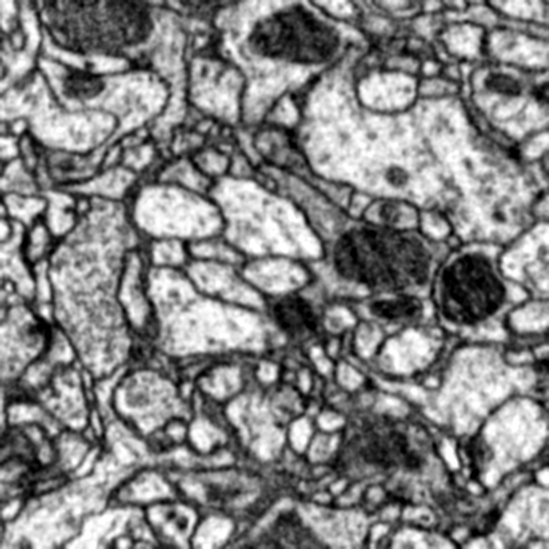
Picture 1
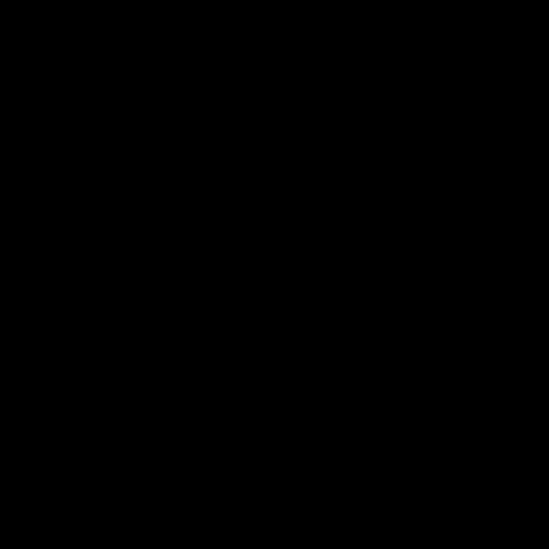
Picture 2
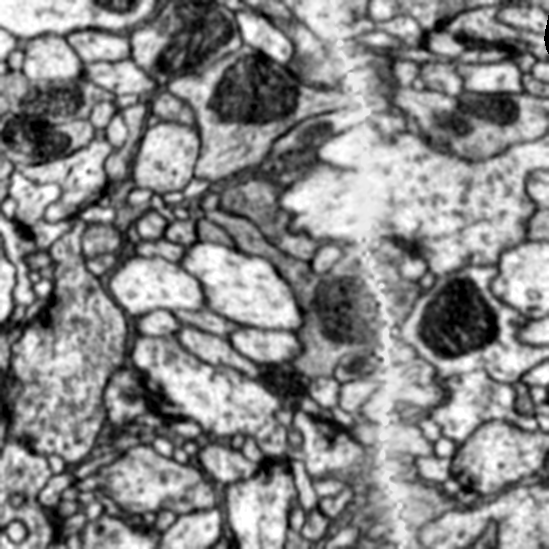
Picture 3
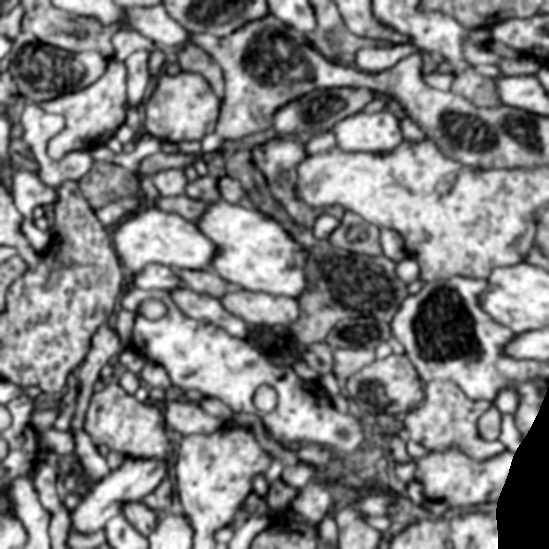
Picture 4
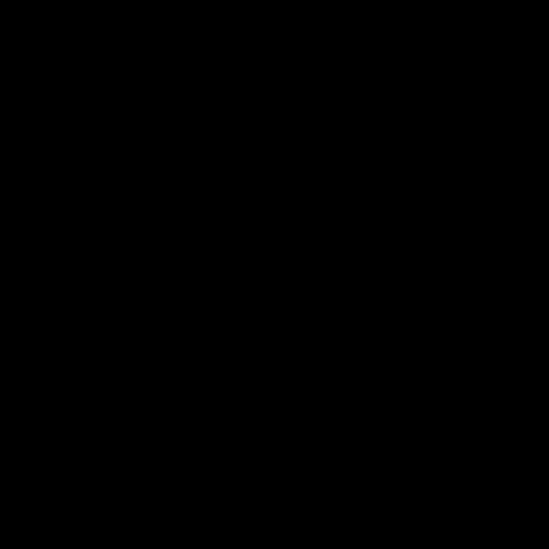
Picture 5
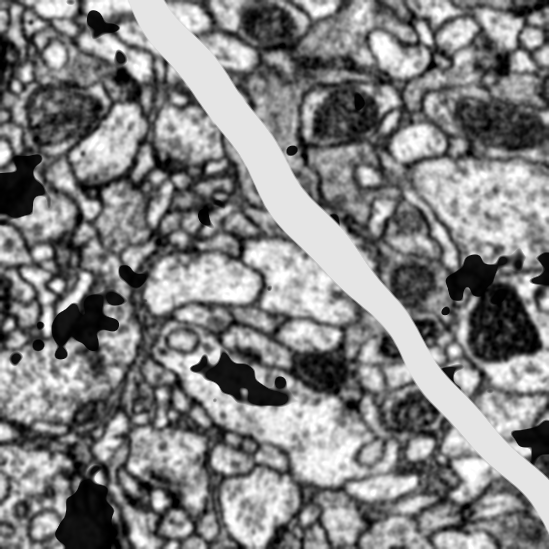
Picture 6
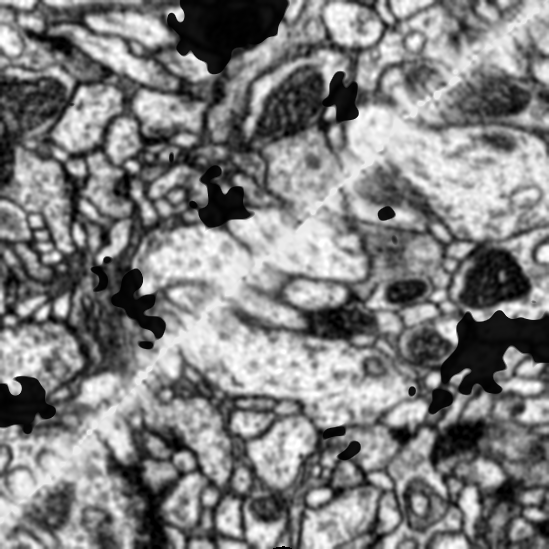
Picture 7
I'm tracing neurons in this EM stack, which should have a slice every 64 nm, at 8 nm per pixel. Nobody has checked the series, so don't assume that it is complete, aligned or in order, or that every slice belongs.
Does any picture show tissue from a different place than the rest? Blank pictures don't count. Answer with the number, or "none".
none

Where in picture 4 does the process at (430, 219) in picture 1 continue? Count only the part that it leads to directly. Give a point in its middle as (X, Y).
(407, 271)

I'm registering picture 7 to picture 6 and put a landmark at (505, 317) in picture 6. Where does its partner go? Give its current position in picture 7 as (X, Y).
(497, 271)

